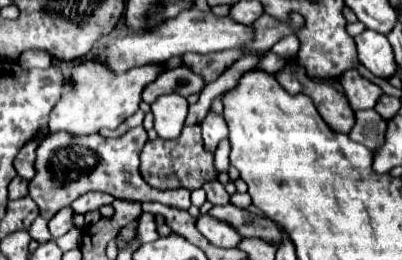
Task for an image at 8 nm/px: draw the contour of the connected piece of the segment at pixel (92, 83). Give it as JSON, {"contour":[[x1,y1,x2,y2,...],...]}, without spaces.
{"contour":[[99,59,89,61,87,65,73,67,69,73,73,81,71,91,65,91,57,107,51,111,49,133,65,131,73,137,81,137,81,135,99,133,101,129,117,129,119,123,123,123,129,115,133,115,139,109,141,91,145,89,147,83,155,81,157,75,159,75,157,65,137,67,123,75,113,75,101,65]]}

